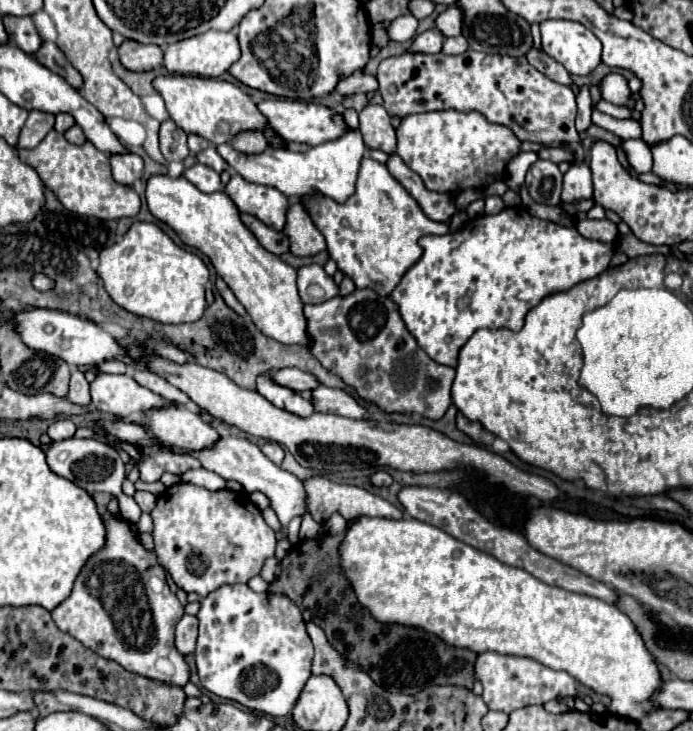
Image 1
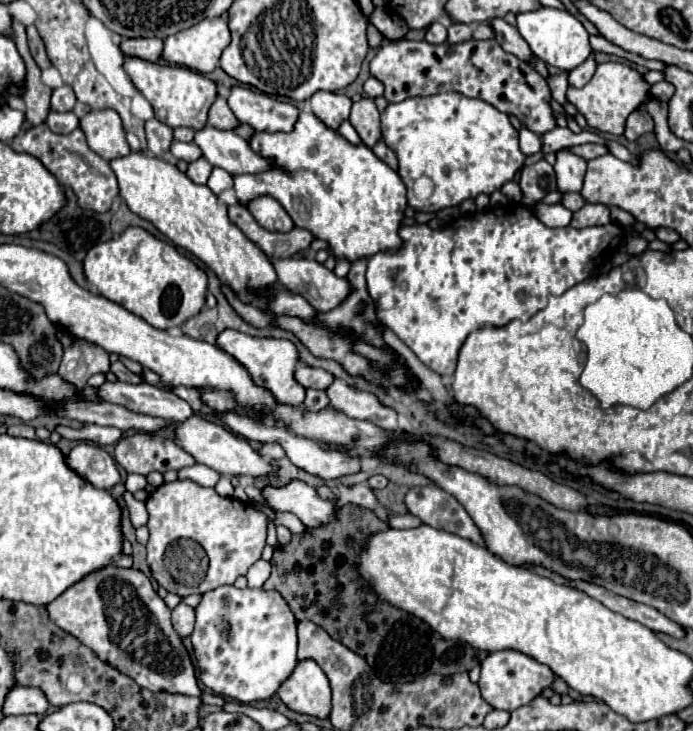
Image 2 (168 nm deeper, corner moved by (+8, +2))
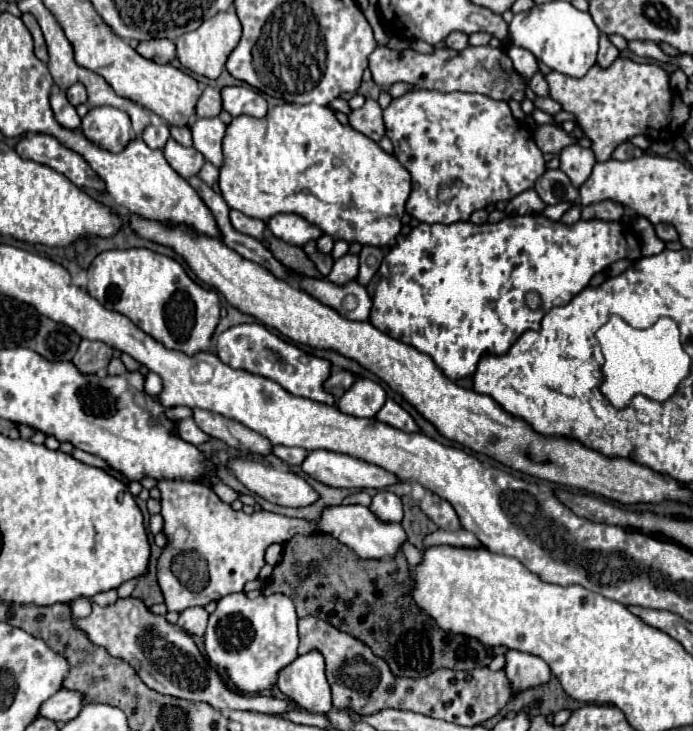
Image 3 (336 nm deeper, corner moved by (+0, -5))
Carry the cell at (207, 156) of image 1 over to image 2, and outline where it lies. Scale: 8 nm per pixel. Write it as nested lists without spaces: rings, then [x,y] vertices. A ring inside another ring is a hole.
[[[173,142],[171,144],[171,154],[177,158],[177,160],[185,160],[185,162],[195,162],[203,156],[201,148],[197,148],[197,144],[187,144],[187,142]]]

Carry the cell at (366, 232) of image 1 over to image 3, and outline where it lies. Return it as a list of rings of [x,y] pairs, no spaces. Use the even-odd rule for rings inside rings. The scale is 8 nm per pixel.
[[[317,103],[275,105],[275,107],[269,107],[267,115],[261,117],[261,119],[251,117],[251,115],[233,117],[233,121],[227,125],[227,131],[225,131],[225,137],[223,137],[223,163],[221,163],[219,171],[221,171],[219,189],[221,189],[221,195],[223,195],[225,203],[231,209],[237,209],[237,211],[245,213],[247,217],[255,217],[255,219],[267,221],[277,213],[297,213],[297,215],[305,217],[309,223],[321,227],[333,239],[345,239],[349,243],[357,241],[361,245],[373,245],[373,247],[393,247],[395,237],[401,231],[401,219],[399,217],[403,217],[403,213],[405,213],[405,203],[407,203],[409,187],[411,187],[409,173],[405,171],[405,167],[401,167],[401,163],[395,159],[395,155],[385,153],[373,139],[369,139],[363,133],[355,131],[351,125],[339,123],[329,107],[323,107],[323,105],[317,105]]]

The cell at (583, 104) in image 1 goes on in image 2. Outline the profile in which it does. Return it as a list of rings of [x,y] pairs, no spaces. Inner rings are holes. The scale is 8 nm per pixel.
[[[589,56],[589,60],[585,60],[585,64],[581,64],[579,68],[575,68],[575,70],[569,72],[569,84],[573,88],[583,88],[591,80],[595,68],[597,68],[597,64],[595,64],[593,56]]]

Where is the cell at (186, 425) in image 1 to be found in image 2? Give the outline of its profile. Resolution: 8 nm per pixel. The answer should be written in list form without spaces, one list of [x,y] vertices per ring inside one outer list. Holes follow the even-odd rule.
[[[193,414],[187,420],[175,424],[173,432],[175,432],[175,438],[173,438],[175,444],[181,446],[185,452],[189,452],[195,458],[195,462],[205,464],[205,466],[217,470],[223,476],[231,476],[233,474],[233,476],[259,478],[259,476],[263,476],[263,474],[273,470],[271,464],[263,456],[259,456],[259,452],[255,452],[245,438],[235,436],[233,432],[229,432],[219,422],[211,422],[211,420],[203,418],[203,416]]]

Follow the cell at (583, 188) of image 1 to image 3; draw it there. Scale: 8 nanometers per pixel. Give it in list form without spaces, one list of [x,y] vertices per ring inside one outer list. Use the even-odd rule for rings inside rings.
[[[569,145],[559,153],[561,159],[561,171],[573,179],[575,187],[581,187],[585,179],[589,177],[589,171],[595,165],[595,155],[591,149],[579,147],[579,145]]]

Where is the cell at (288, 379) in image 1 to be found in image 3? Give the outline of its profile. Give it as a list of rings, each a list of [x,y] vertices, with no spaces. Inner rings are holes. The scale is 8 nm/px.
[[[339,369],[339,371],[331,373],[331,377],[325,381],[325,389],[327,389],[329,393],[341,397],[353,383],[355,383],[355,375],[353,375],[351,371]]]

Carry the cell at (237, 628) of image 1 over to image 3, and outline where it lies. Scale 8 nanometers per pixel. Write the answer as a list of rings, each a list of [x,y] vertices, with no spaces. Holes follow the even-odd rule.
[[[245,593],[227,595],[217,603],[205,631],[207,657],[215,667],[227,669],[229,679],[243,693],[259,693],[271,689],[277,681],[277,671],[297,657],[297,613],[293,601],[283,595],[259,595],[247,599]]]

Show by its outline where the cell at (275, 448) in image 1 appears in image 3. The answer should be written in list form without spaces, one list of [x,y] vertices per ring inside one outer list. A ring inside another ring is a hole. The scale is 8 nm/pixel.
[[[275,447],[273,453],[285,461],[287,465],[301,465],[305,461],[305,457],[309,455],[309,451],[301,449],[301,447]]]

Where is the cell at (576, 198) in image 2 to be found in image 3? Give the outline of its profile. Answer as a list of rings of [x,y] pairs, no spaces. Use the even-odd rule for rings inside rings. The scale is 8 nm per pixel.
[[[559,203],[559,205],[551,205],[551,207],[545,207],[543,209],[543,213],[541,215],[545,215],[545,217],[549,217],[549,219],[553,219],[553,221],[559,221],[561,219],[561,215],[569,209],[571,205],[569,203]]]

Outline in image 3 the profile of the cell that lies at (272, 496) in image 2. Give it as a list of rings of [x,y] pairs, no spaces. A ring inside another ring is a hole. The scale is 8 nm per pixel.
[[[339,505],[339,507],[329,507],[323,511],[319,519],[319,529],[323,533],[333,535],[347,547],[351,547],[361,559],[391,559],[397,555],[399,549],[407,543],[407,533],[403,531],[401,525],[397,523],[381,523],[373,517],[373,513],[363,507],[363,505]]]

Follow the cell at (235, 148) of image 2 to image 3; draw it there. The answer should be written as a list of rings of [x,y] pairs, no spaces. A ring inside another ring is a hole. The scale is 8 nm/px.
[[[197,117],[191,123],[193,147],[215,167],[221,165],[221,135],[225,135],[225,123],[219,117]]]

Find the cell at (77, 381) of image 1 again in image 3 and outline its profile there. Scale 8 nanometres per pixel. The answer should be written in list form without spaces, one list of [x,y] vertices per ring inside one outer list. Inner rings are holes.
[[[83,339],[79,351],[73,357],[73,363],[79,367],[79,371],[97,373],[99,369],[107,367],[111,357],[113,357],[113,347],[109,347],[107,343]]]

